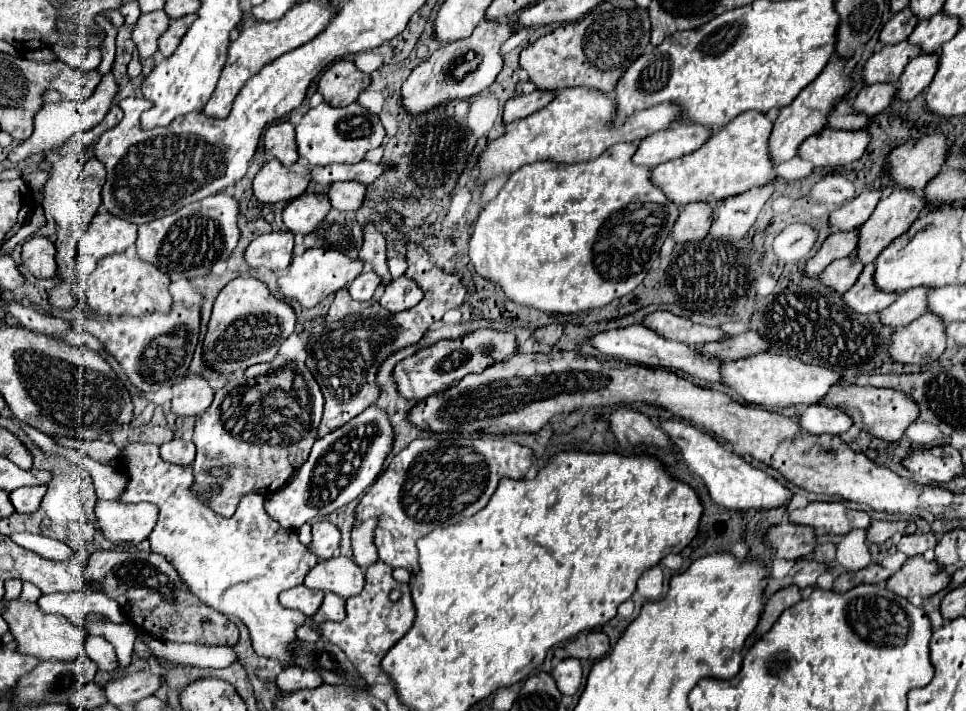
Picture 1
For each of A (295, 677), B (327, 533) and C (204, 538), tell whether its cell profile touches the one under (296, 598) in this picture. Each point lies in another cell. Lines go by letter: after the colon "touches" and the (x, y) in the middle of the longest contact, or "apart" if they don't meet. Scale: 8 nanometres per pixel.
A: apart
B: apart
C: touches (289, 608)

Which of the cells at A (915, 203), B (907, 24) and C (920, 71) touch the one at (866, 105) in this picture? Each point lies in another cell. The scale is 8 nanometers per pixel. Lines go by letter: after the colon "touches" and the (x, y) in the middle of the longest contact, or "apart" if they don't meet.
A: apart
B: apart
C: touches (897, 90)

